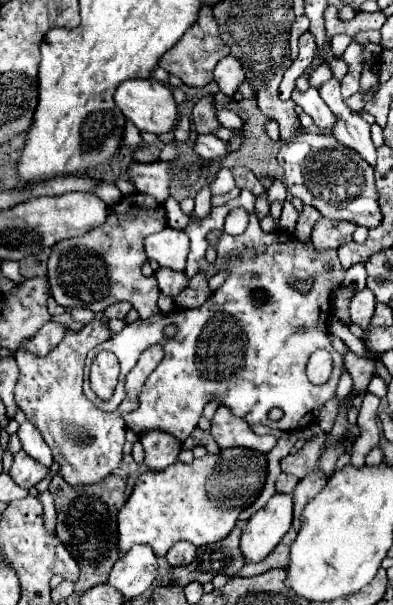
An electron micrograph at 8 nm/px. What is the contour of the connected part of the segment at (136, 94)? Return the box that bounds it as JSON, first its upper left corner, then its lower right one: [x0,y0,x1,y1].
[114,78,180,134]

